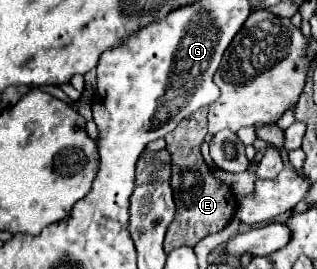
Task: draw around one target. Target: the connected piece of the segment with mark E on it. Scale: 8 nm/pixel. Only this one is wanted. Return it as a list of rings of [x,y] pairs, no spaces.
[[[207,108],[197,110],[179,126],[165,136],[165,150],[171,154],[171,188],[175,194],[177,214],[171,222],[167,236],[165,236],[165,250],[171,252],[179,246],[195,246],[199,240],[203,240],[209,234],[215,234],[227,226],[231,216],[237,208],[237,198],[231,194],[229,186],[223,186],[223,182],[217,182],[211,174],[209,166],[205,164],[201,156],[201,144],[207,134]]]

